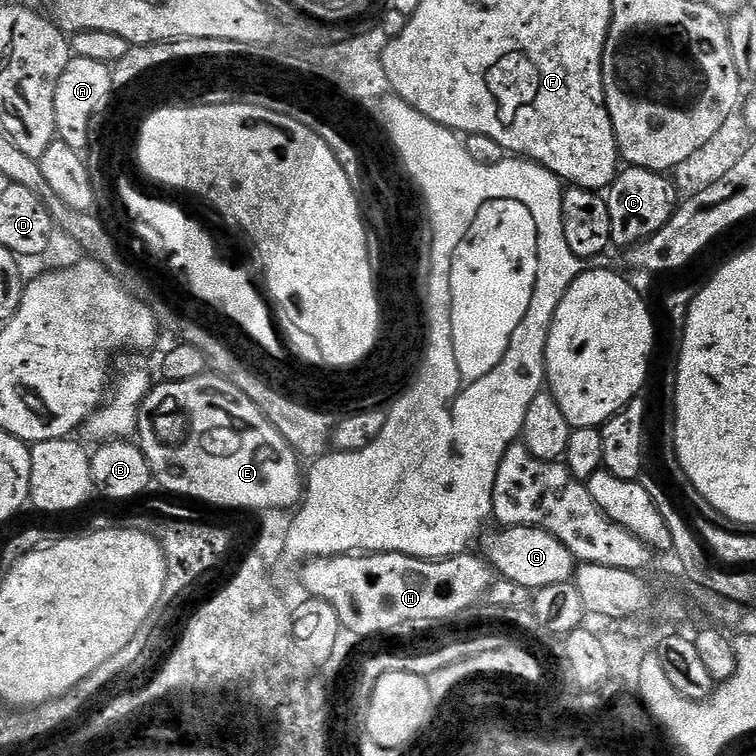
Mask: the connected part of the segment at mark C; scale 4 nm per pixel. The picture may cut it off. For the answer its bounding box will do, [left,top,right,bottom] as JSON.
[606,166,678,250]

